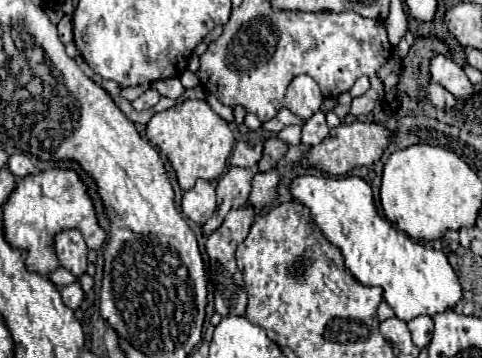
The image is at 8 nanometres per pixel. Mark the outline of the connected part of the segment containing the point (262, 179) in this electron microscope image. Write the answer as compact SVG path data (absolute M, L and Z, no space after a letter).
M266 171L266 173L256 173L252 177L252 191L250 191L250 205L254 205L256 209L268 205L274 201L276 197L276 183L278 183L278 173Z

